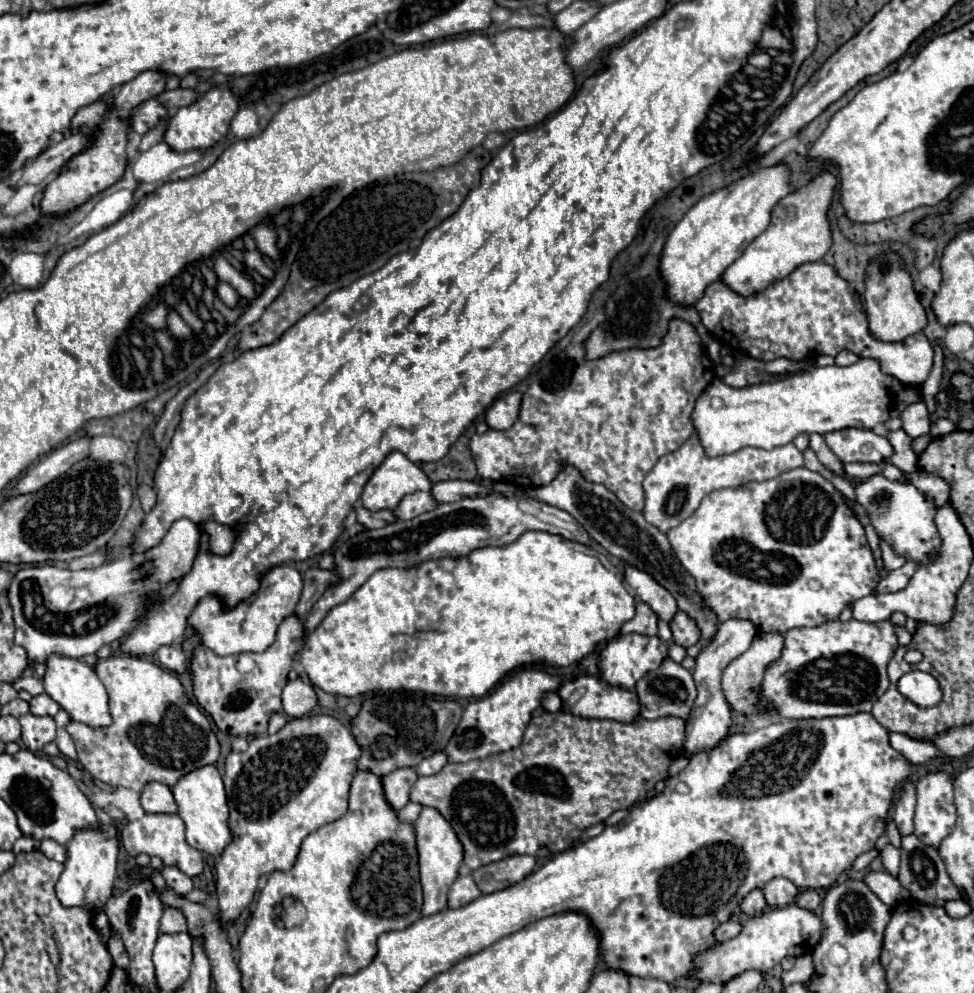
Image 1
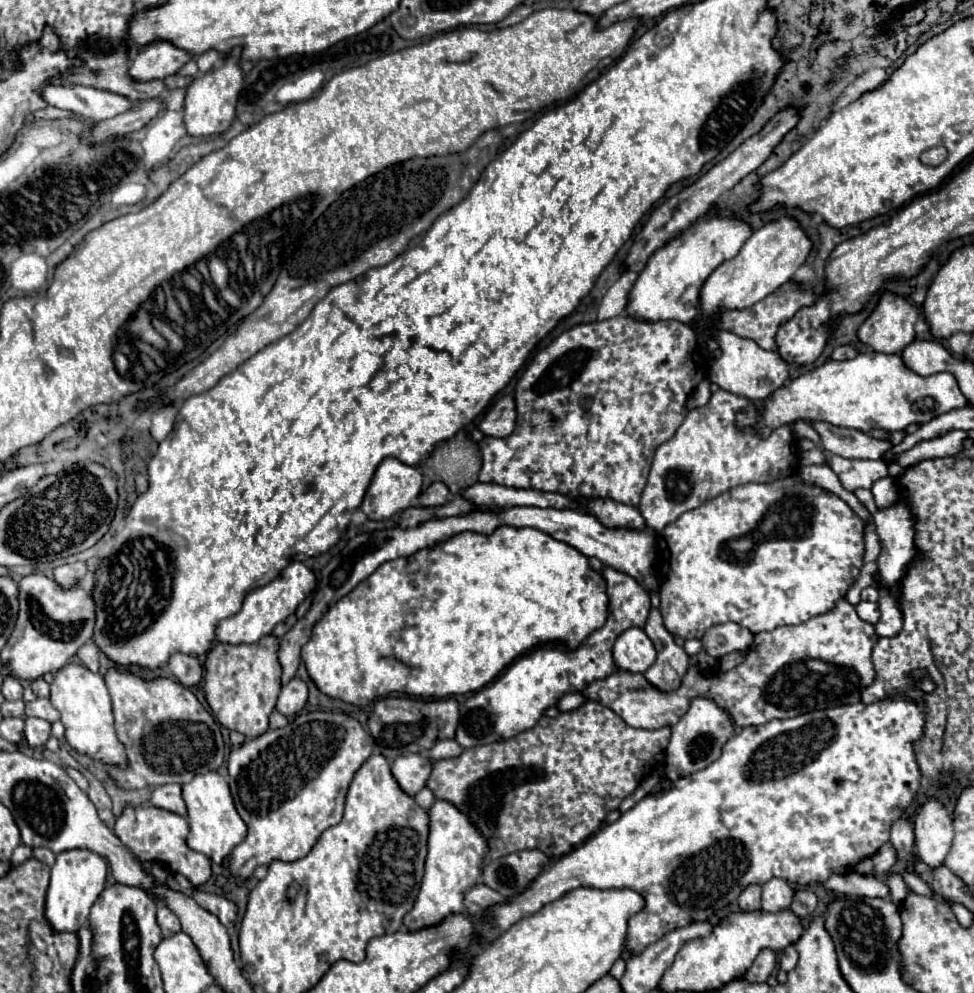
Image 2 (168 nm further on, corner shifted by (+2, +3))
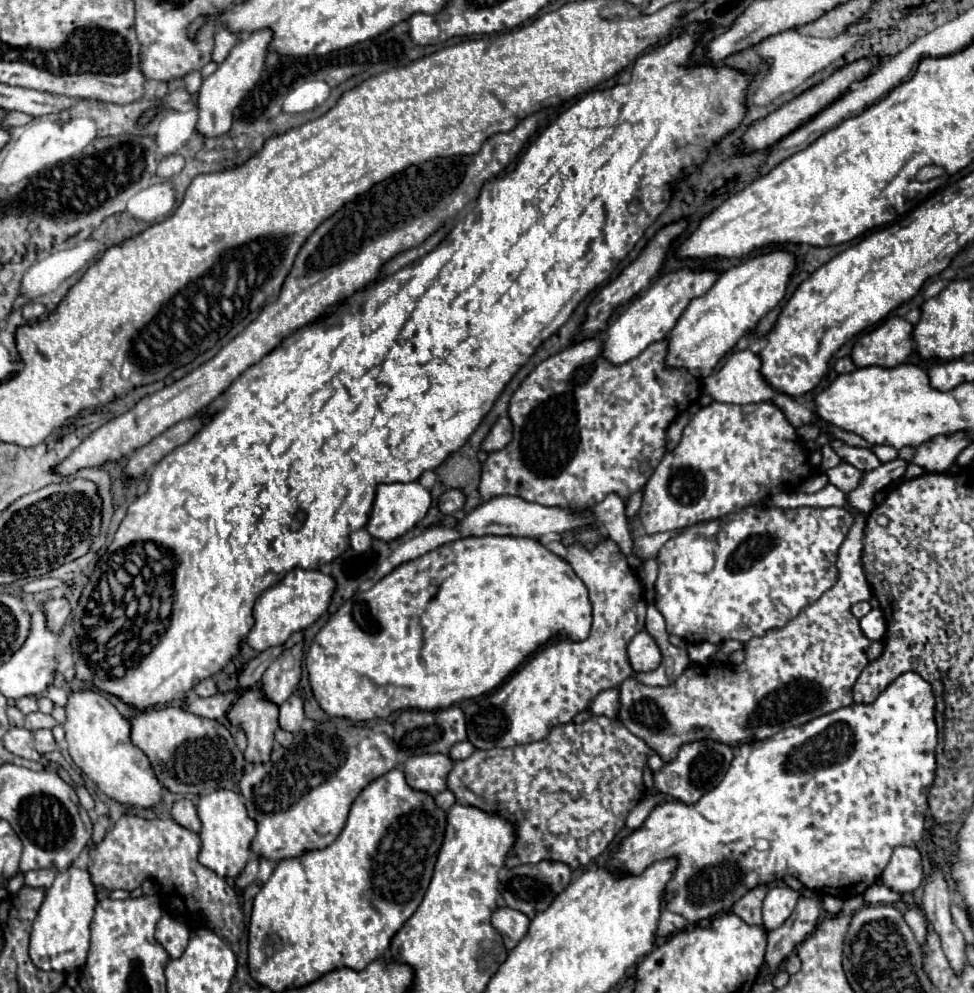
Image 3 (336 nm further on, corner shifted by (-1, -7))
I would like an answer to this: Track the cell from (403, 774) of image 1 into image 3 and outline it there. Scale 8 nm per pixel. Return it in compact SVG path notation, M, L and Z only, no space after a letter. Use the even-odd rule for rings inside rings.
M418 755L406 759L402 765L406 783L428 795L438 795L446 789L446 777L452 769L452 759L448 755Z

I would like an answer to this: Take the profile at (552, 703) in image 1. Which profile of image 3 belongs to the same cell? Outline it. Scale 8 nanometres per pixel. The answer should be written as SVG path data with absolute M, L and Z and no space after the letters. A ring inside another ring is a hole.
M608 689L602 691L588 707L594 715L606 715L606 717L616 717L618 713L618 689Z

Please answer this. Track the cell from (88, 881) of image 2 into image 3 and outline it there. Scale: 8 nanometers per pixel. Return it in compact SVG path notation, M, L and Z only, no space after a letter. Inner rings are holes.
M68 867L66 871L56 873L52 887L46 891L46 899L38 911L38 917L32 925L30 935L30 959L36 967L44 971L64 971L72 973L84 965L88 955L88 939L90 939L90 921L96 909L96 889L88 869L84 867Z

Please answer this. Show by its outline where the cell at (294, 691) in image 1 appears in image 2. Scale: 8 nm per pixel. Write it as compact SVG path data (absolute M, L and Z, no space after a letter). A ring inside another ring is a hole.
M293 677L289 685L283 685L279 701L277 701L277 711L283 713L285 717L299 715L299 711L307 703L307 685L299 677Z

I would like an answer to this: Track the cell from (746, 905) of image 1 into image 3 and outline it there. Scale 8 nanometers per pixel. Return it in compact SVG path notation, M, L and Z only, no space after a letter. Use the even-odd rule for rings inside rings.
M756 887L752 891L748 891L736 905L734 905L734 913L746 921L748 925L762 925L762 901L764 901L764 887Z

